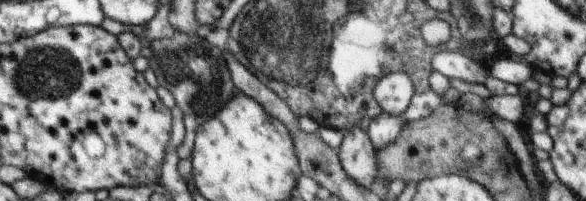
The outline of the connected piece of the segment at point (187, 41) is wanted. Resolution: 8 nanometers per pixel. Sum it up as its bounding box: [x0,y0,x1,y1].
[149,32,239,158]

